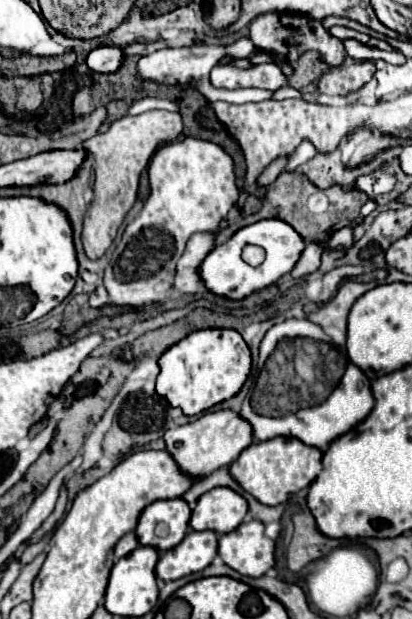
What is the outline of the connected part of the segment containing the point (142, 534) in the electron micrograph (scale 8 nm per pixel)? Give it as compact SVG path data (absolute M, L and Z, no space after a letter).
M182 498L158 500L144 508L136 536L140 546L152 546L158 552L172 550L182 542L188 530L190 508Z

